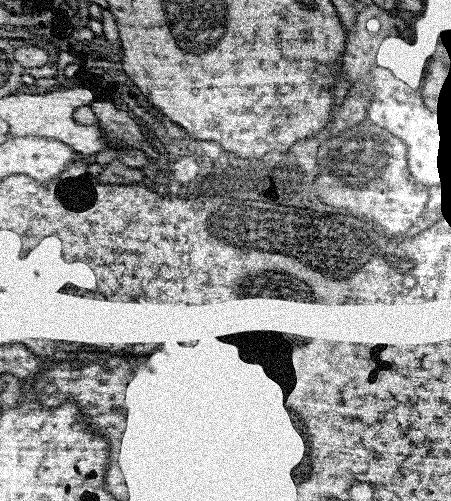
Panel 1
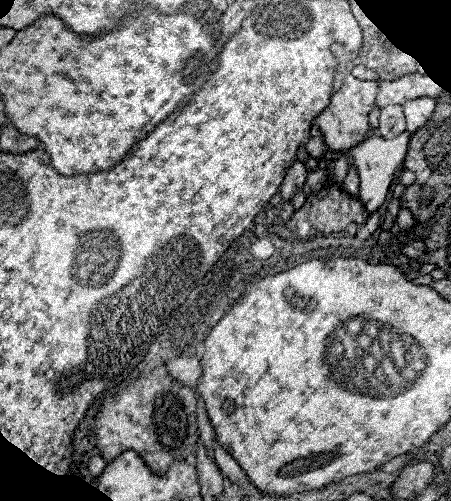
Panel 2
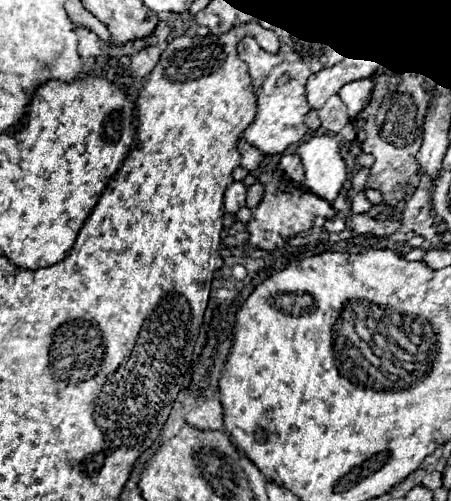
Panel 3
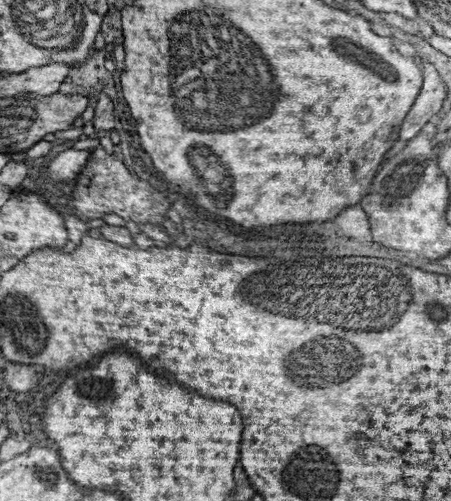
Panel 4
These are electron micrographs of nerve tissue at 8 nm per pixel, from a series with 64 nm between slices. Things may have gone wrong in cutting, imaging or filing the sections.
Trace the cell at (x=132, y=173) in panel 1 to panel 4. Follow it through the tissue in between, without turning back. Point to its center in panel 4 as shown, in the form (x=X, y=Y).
(x=119, y=236)

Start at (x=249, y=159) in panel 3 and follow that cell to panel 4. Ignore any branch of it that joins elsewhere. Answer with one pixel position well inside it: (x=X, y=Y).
(x=75, y=227)

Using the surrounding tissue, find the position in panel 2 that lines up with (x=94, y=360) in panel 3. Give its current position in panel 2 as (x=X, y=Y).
(x=104, y=273)

